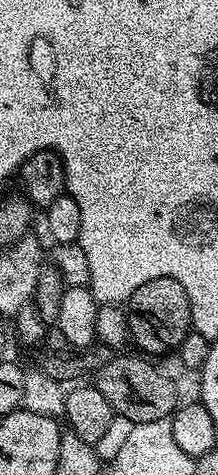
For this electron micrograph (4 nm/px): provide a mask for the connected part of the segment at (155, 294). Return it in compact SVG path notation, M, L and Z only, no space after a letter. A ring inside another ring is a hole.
M157 277L145 281L135 289L127 302L129 337L140 352L156 357L167 351L174 352L191 330L191 310L185 289L171 277Z

